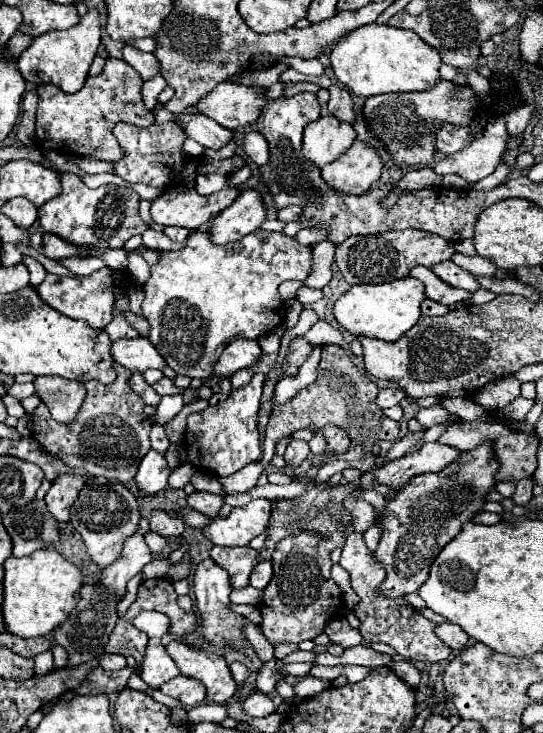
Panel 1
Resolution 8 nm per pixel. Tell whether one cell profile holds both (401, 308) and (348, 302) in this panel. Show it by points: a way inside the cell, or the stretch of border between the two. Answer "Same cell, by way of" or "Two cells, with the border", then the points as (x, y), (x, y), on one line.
Same cell, by way of (363, 304)

